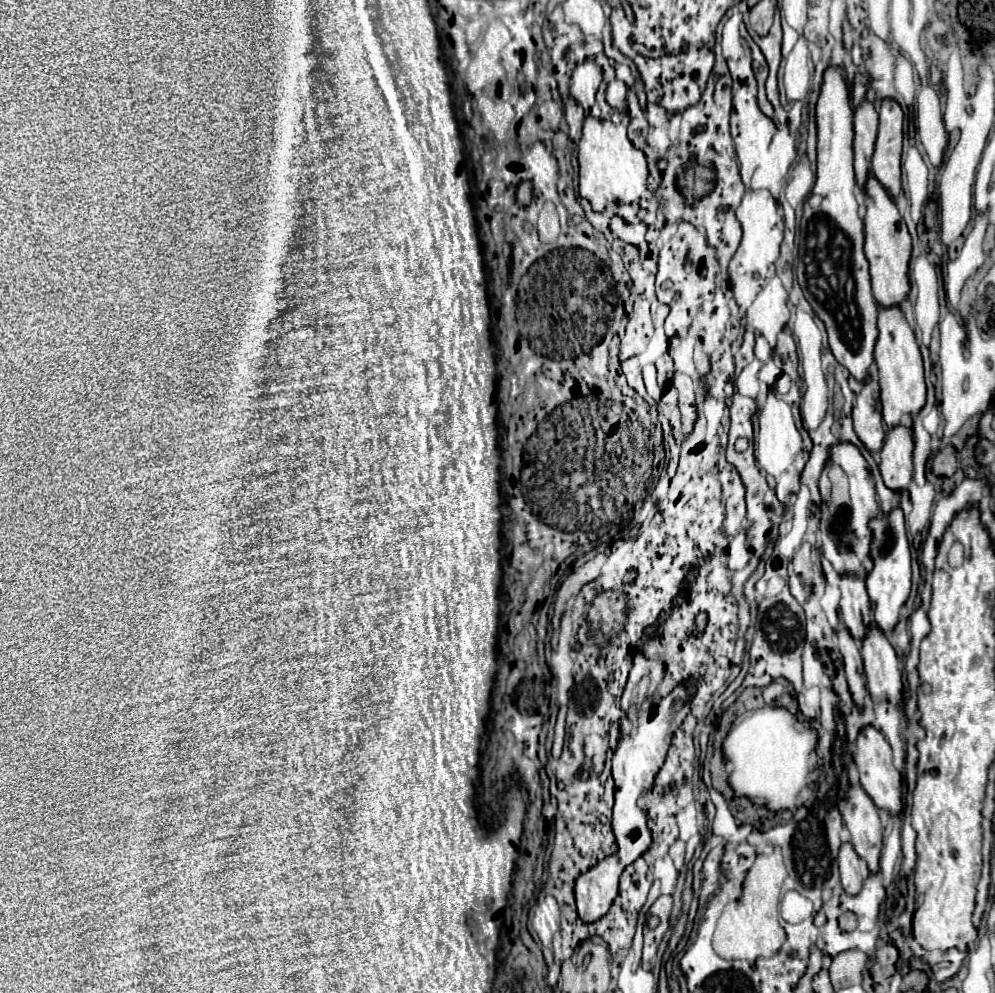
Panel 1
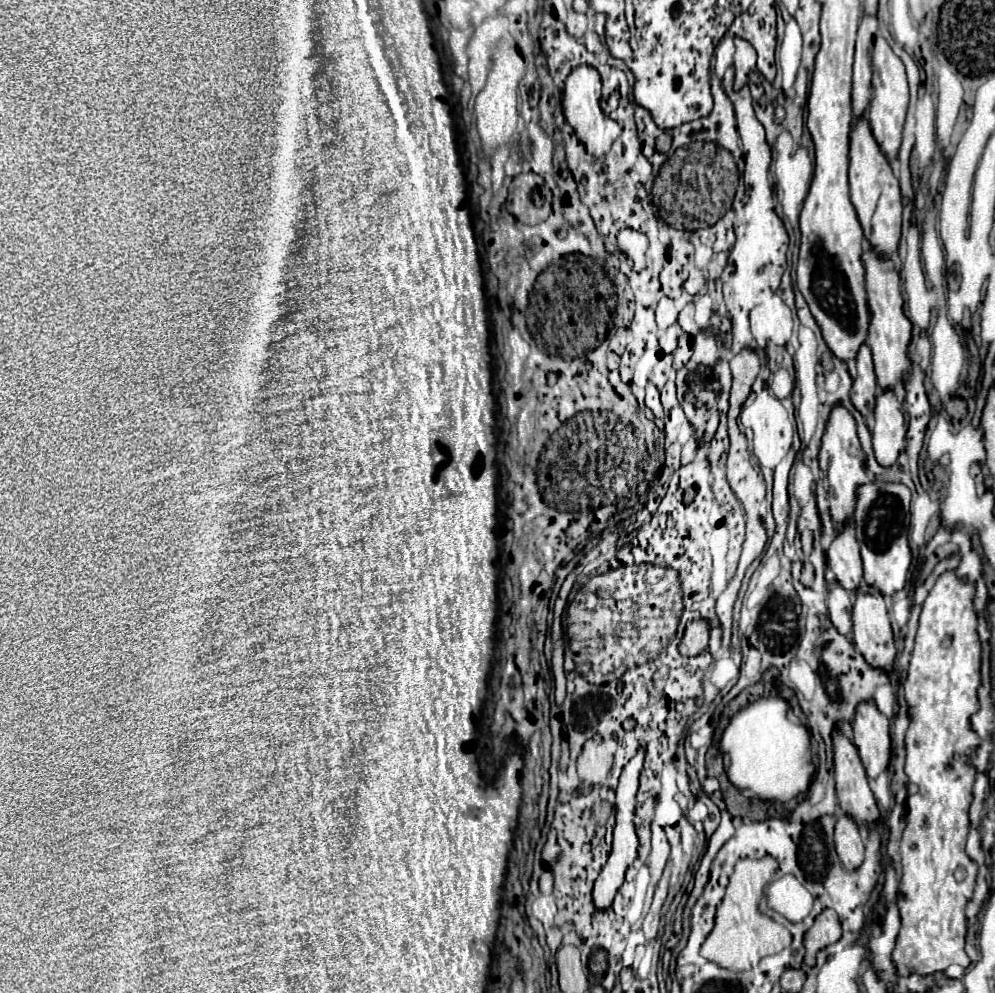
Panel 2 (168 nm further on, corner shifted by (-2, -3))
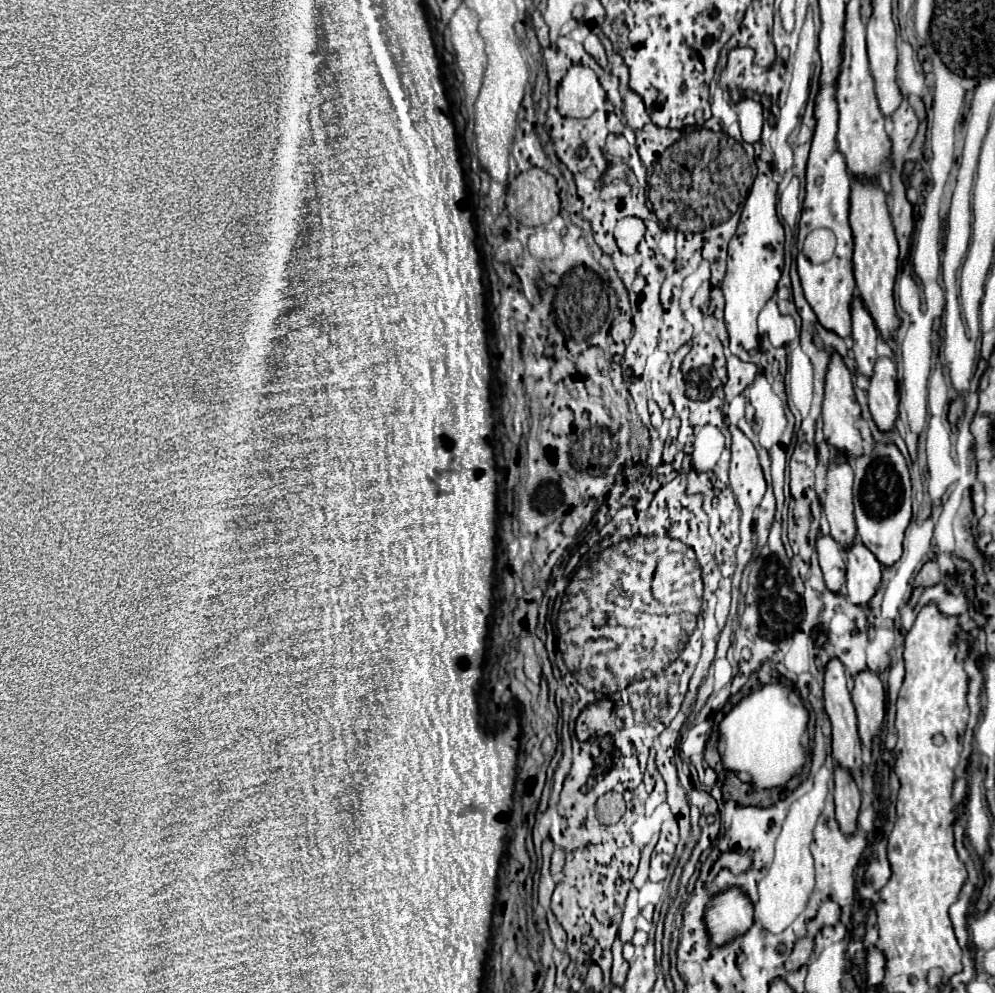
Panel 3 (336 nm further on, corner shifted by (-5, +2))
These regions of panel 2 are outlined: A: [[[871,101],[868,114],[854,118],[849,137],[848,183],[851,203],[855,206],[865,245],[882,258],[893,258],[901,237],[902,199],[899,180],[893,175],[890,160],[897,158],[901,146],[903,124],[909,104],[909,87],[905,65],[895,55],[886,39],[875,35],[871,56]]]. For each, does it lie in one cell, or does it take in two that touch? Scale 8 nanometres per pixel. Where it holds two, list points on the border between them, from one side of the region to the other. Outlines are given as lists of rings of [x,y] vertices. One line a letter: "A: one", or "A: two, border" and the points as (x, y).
A: two, border (867, 115), (867, 122), (879, 149), (890, 159)

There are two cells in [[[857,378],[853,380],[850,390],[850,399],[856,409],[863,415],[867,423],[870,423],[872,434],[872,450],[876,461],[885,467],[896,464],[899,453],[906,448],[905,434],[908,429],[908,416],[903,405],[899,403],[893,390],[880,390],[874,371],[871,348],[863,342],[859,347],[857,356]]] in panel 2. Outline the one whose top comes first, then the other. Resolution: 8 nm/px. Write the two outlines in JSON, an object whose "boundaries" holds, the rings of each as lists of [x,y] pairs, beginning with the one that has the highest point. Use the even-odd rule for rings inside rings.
{"boundaries":[[[[863,342],[863,346],[859,347],[855,361],[857,363],[857,378],[853,380],[850,399],[866,422],[871,423],[871,418],[874,415],[875,398],[879,388],[874,371],[872,351],[866,345],[866,342]]],[[[878,390],[873,413],[870,426],[874,457],[880,465],[890,467],[906,448],[908,416],[893,390]]]]}

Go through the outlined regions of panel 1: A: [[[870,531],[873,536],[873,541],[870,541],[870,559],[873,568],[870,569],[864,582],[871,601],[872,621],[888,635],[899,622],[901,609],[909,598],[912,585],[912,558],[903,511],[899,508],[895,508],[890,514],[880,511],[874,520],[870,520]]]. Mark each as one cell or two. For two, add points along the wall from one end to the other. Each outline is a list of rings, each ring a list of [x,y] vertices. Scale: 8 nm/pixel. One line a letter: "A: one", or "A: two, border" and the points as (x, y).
A: one

